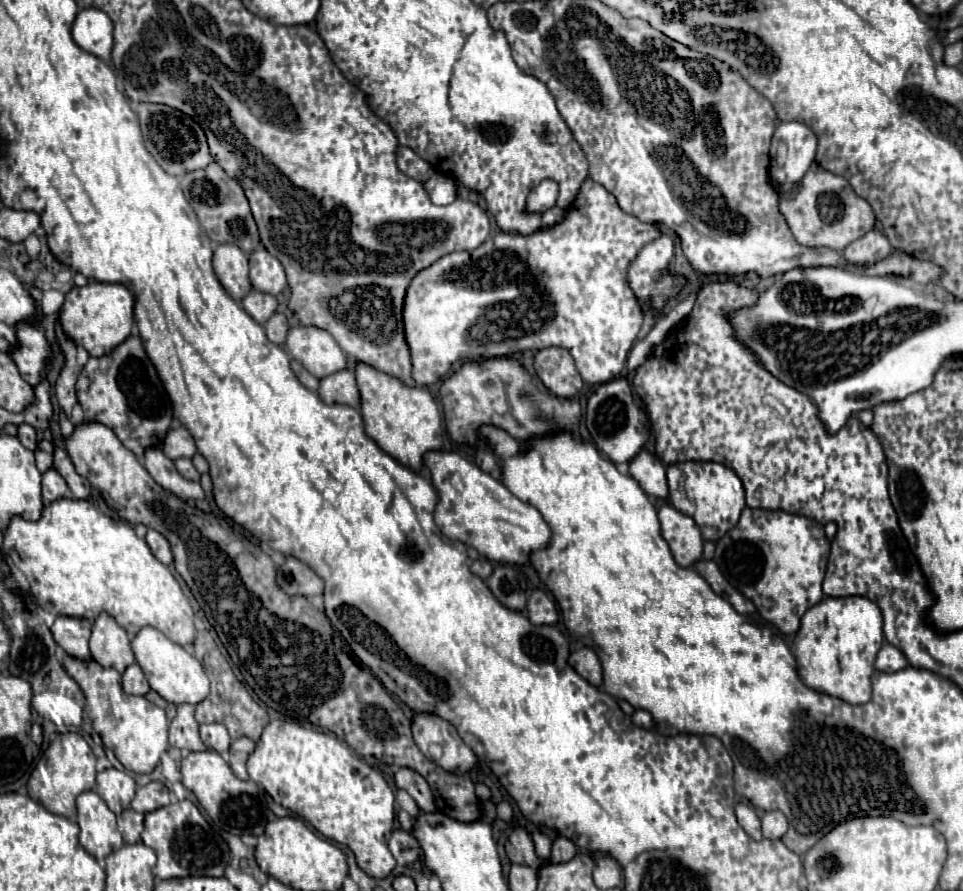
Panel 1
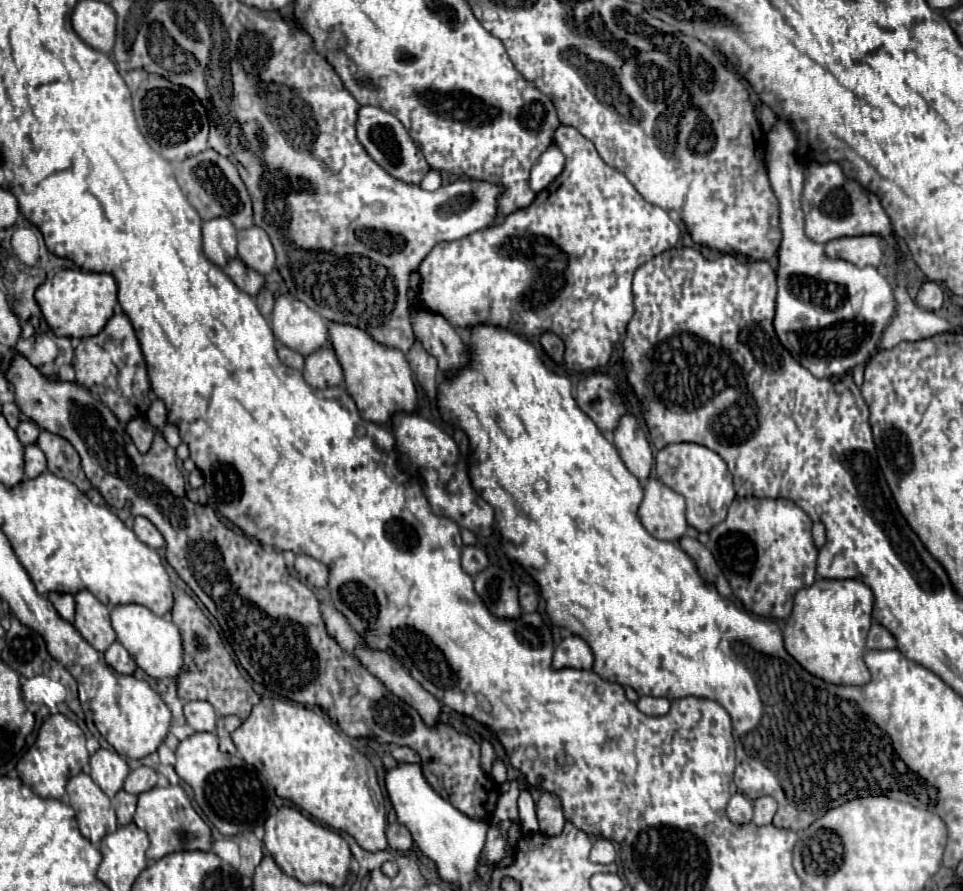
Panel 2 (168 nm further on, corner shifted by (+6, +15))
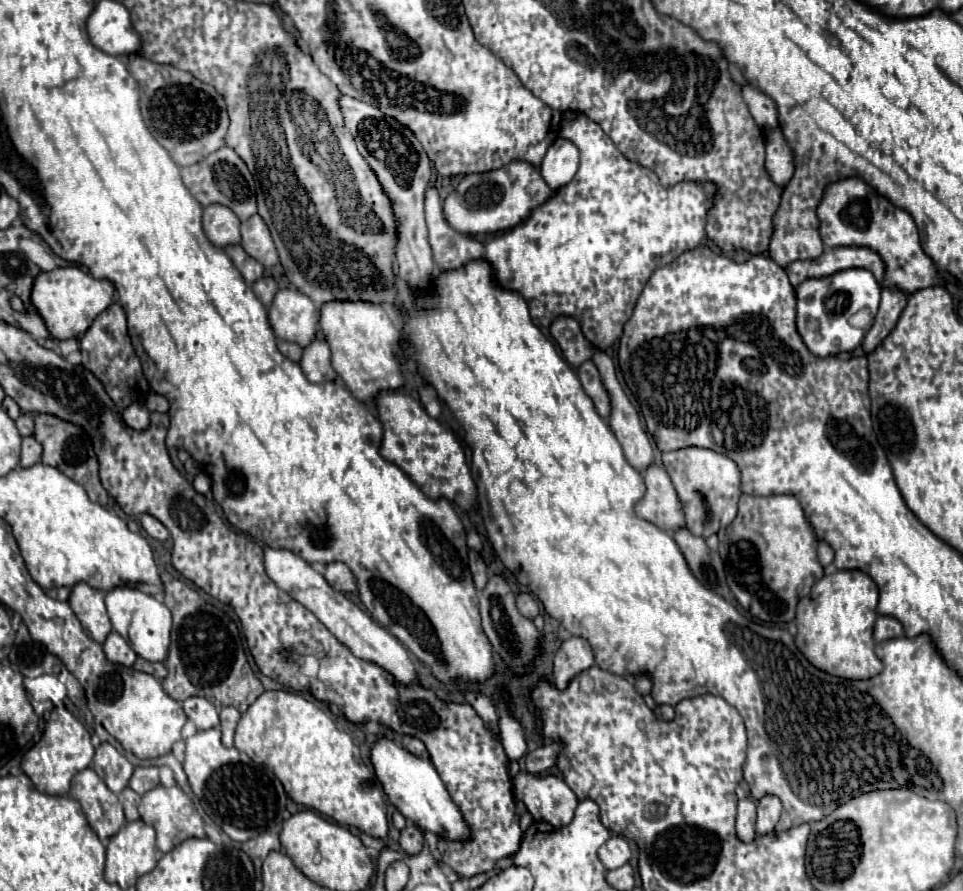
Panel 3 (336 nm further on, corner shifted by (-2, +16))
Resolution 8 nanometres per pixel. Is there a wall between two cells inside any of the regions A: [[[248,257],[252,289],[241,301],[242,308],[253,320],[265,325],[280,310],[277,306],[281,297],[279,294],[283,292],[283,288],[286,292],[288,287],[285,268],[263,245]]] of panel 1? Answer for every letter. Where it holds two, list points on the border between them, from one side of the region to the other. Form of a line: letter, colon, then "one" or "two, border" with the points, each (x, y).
A: two, border (252, 289), (271, 293), (278, 298)

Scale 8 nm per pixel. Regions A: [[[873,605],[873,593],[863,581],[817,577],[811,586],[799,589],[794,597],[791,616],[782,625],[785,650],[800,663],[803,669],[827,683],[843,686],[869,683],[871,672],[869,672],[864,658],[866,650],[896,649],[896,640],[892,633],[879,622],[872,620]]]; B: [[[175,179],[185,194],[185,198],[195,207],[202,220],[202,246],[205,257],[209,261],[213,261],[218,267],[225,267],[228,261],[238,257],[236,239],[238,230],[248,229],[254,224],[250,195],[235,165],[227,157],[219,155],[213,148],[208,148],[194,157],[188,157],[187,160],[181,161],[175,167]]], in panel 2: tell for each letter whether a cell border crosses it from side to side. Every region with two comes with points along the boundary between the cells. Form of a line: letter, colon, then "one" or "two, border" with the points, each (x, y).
A: two, border (873, 621), (866, 634), (866, 649)
B: two, border (202, 222), (215, 216), (225, 216), (237, 230)

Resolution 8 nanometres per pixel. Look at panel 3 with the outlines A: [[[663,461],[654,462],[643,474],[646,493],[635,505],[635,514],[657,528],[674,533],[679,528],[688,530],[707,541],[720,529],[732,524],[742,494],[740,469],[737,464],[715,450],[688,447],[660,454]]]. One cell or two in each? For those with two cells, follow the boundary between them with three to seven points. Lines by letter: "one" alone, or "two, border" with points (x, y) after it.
A: two, border (660, 463), (681, 501), (686, 526)

